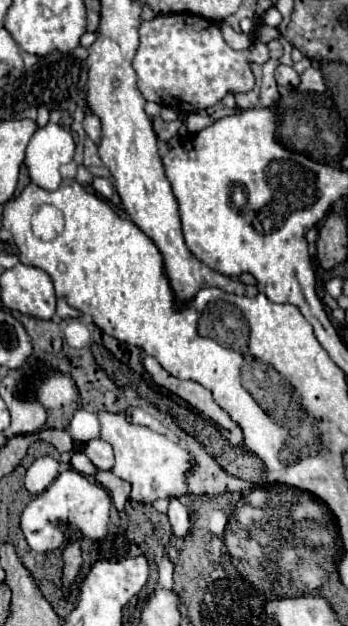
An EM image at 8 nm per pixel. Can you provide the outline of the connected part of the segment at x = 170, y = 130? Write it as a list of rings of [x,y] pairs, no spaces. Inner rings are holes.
[[[156,117],[156,119],[152,119],[152,125],[154,125],[154,131],[156,131],[158,139],[160,139],[160,141],[168,141],[168,139],[172,139],[172,137],[178,133],[182,121],[176,119],[176,121],[170,121],[170,123],[168,123],[168,121],[162,121],[160,117]]]

